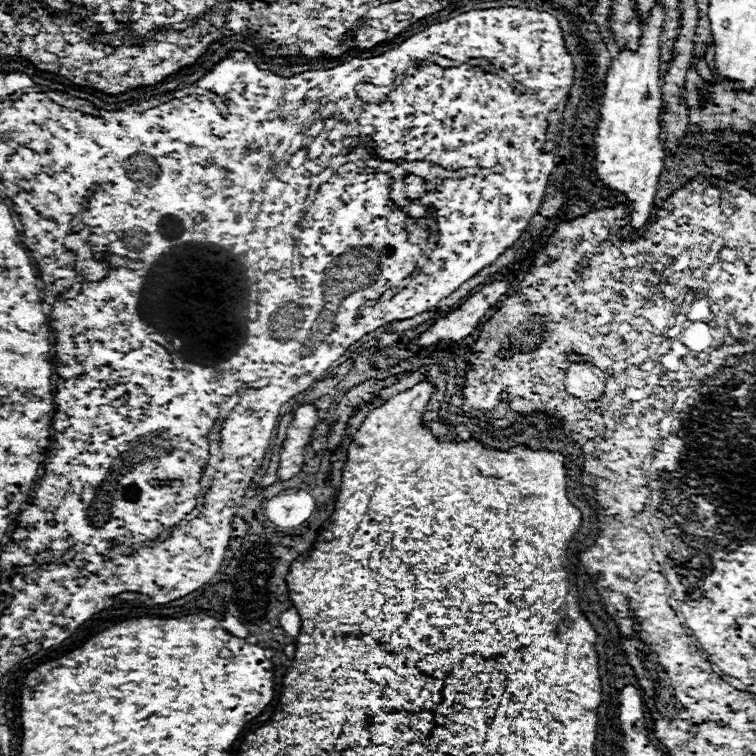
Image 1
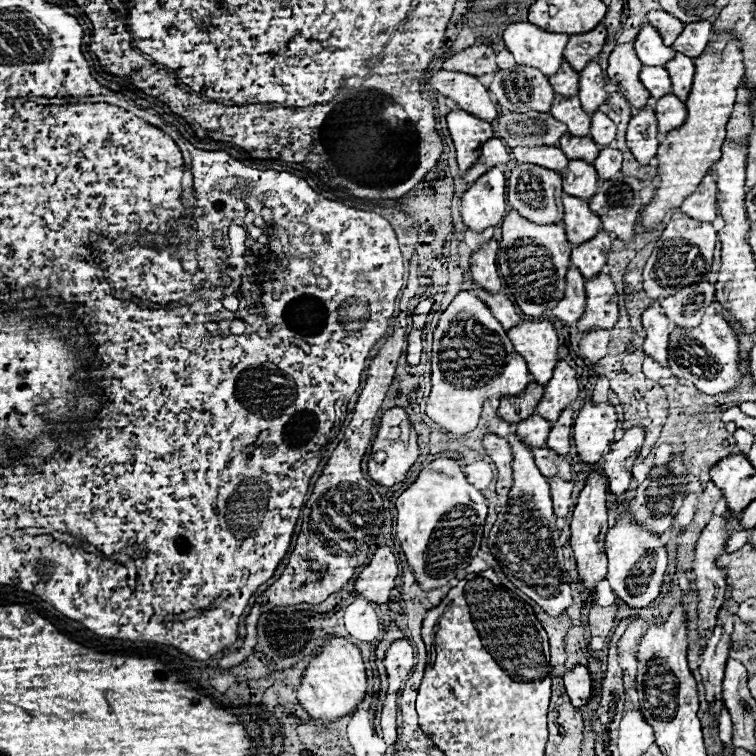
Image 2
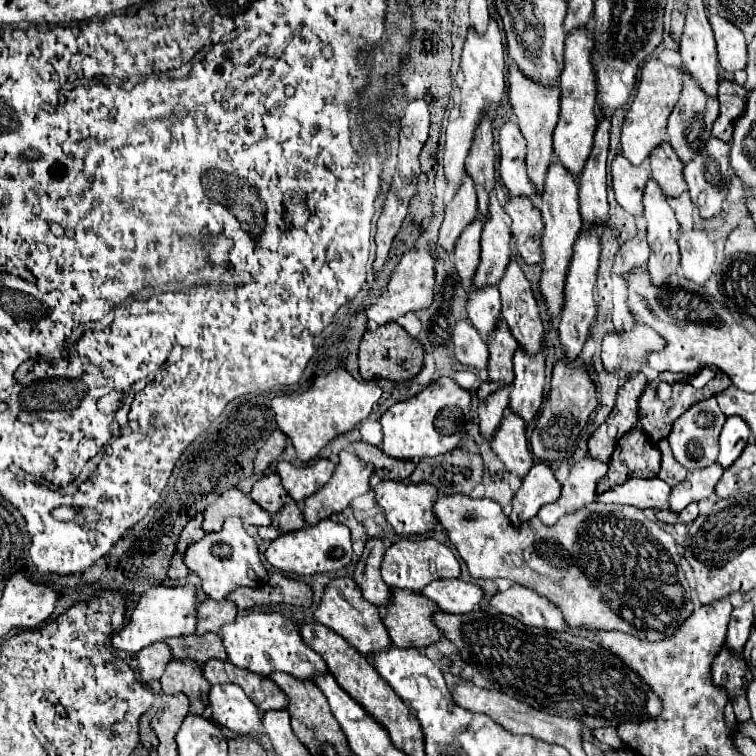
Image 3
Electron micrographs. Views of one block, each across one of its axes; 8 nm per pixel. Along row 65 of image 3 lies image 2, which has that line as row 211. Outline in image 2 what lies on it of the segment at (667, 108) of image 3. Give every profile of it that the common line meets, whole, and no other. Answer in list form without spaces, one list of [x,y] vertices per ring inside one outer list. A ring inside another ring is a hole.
[[[712,34],[708,48],[694,60],[696,76],[692,82],[692,92],[686,100],[686,124],[668,132],[658,146],[658,188],[654,200],[642,210],[642,226],[646,230],[658,226],[668,208],[680,206],[698,188],[712,164],[720,160],[720,148],[726,140],[726,122],[734,106],[736,88],[744,76],[740,56],[742,52],[736,38],[730,34]]]

